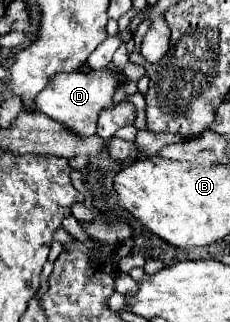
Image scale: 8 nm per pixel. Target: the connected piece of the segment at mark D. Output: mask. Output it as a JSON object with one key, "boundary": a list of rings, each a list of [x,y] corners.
{"boundary":[[[108,64],[104,70],[94,70],[90,74],[82,72],[70,72],[70,74],[56,74],[48,82],[48,86],[36,96],[38,110],[48,114],[58,124],[66,126],[70,132],[78,134],[80,138],[88,138],[96,134],[96,122],[102,108],[112,106],[112,94],[120,84],[120,76],[116,76],[116,70],[112,64]]]}

